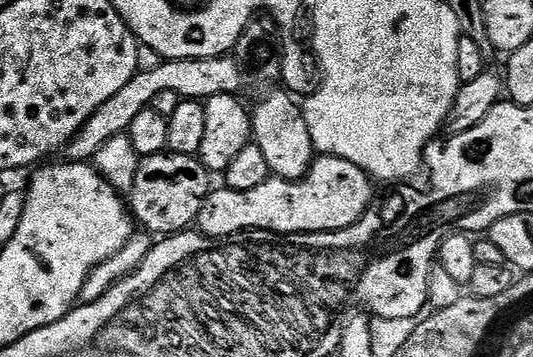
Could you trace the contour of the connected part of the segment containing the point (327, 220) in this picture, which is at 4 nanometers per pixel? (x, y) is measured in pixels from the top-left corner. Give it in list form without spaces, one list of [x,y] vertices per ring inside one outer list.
[[[319,155],[310,165],[306,176],[299,180],[279,180],[271,178],[253,190],[232,190],[225,186],[220,190],[211,191],[206,197],[196,221],[197,231],[212,240],[225,240],[232,236],[247,232],[279,232],[282,236],[291,236],[297,232],[335,232],[344,230],[356,222],[370,209],[376,199],[374,193],[375,181],[356,166],[356,162],[348,162],[348,158],[339,156]]]

